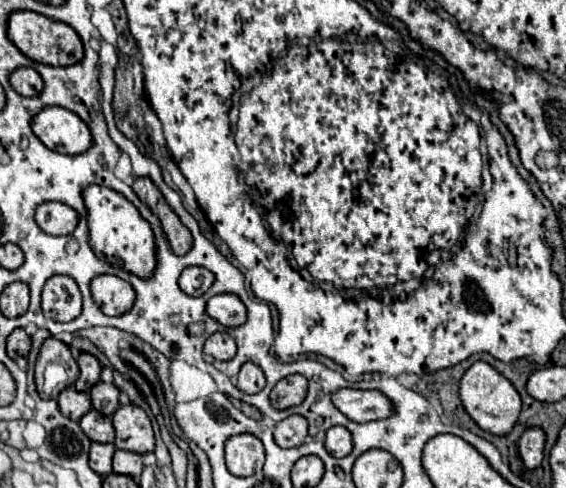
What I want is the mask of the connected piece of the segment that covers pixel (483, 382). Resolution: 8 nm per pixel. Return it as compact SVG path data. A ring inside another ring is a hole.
M475 361L465 371L465 375L461 377L461 383L459 383L459 395L461 395L461 401L467 409L467 413L475 419L475 423L493 435L505 435L517 423L517 417L521 411L521 397L517 393L517 389L513 387L513 383L507 377L503 377L495 367L491 367L485 361Z

